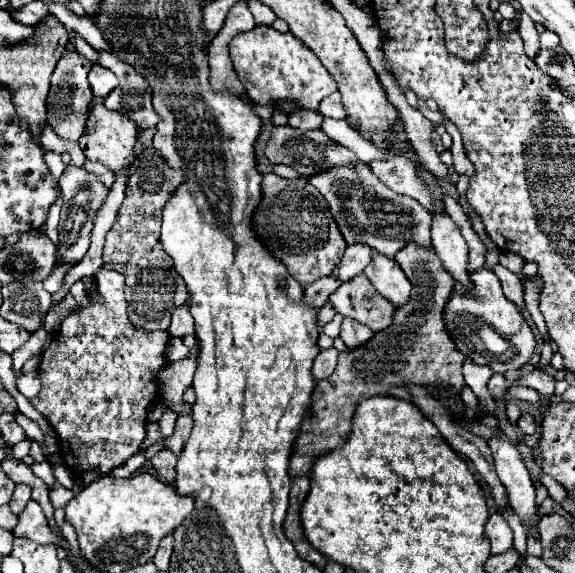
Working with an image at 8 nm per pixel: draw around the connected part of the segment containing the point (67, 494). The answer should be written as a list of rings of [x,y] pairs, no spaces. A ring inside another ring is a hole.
[[[55,485],[51,491],[51,503],[53,503],[53,507],[65,507],[73,499],[73,495],[75,495],[73,491],[69,491],[61,485]]]

